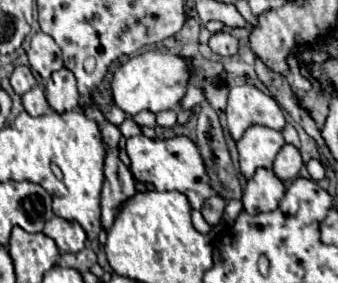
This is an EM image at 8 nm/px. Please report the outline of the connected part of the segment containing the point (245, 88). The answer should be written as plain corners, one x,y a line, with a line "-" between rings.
250,84
230,88
226,116
228,116
226,120
228,132
234,138
234,142
238,142
242,134
254,124
278,132
282,132
286,126
286,118
276,100

